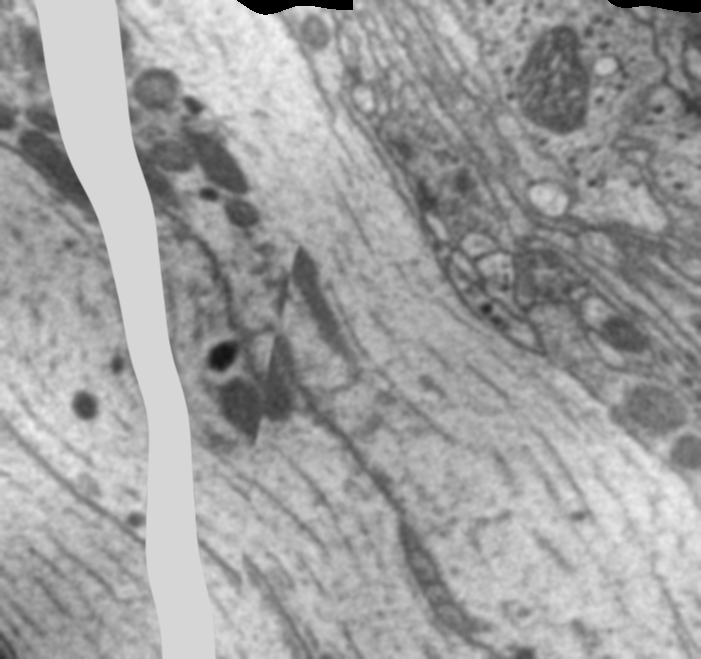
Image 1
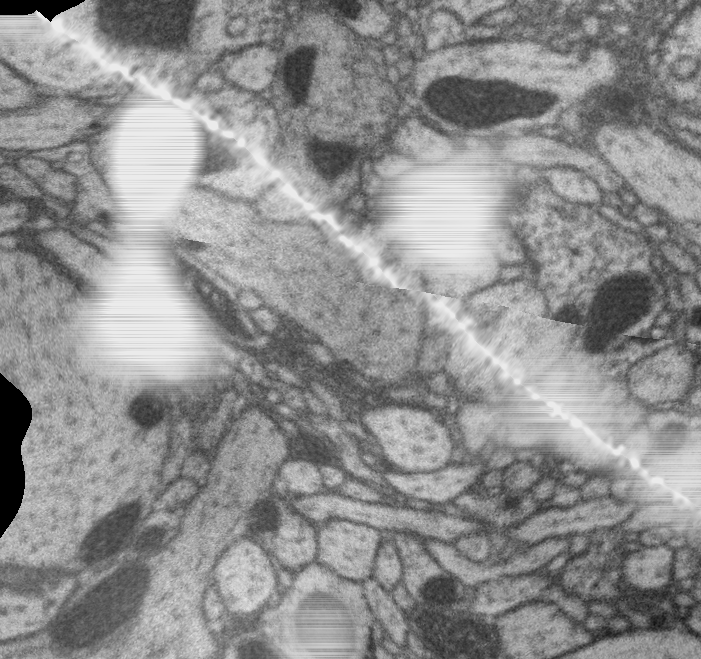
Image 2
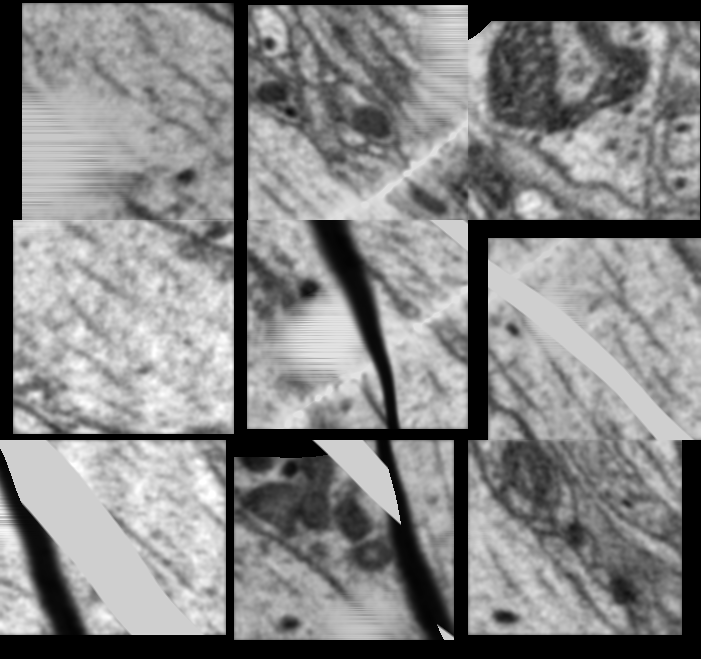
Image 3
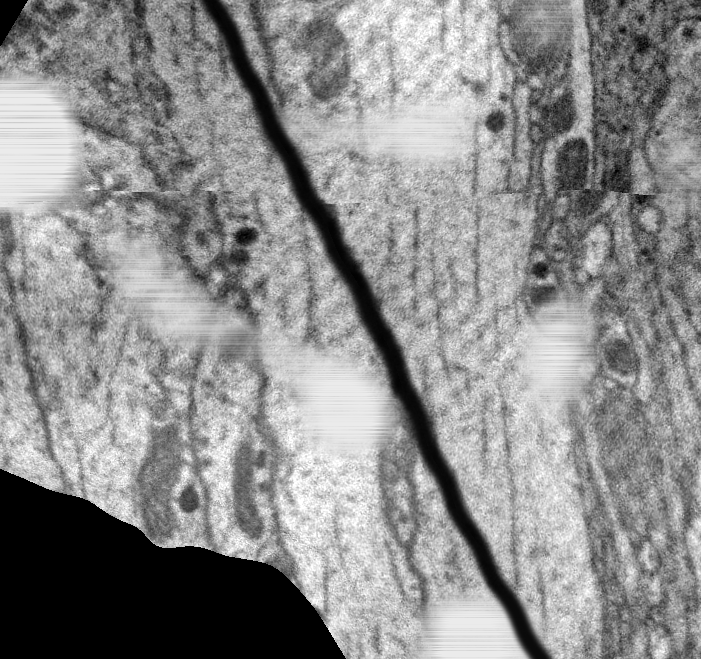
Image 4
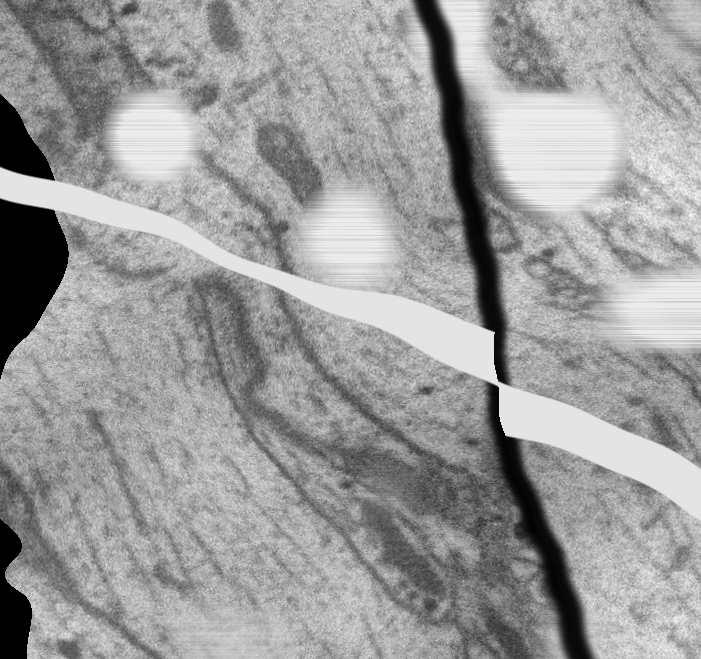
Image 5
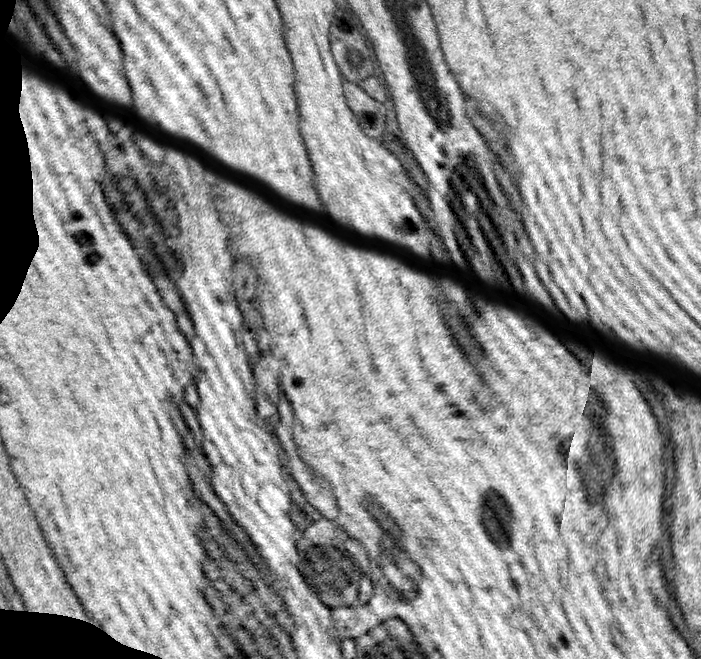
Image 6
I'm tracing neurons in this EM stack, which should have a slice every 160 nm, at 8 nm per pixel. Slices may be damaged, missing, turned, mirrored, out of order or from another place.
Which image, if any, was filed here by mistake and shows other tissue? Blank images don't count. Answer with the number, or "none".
2

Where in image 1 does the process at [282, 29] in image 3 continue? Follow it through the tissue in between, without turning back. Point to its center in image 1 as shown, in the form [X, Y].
[498, 271]

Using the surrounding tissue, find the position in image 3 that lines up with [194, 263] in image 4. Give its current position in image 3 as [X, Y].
[173, 263]

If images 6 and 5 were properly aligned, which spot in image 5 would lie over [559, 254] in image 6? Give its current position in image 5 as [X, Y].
[287, 491]

